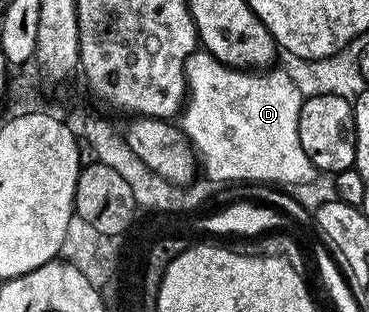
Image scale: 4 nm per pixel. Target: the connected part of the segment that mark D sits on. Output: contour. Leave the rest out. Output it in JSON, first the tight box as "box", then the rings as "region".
{"box":[180,48,316,188],"region":[[[204,48],[195,49],[186,61],[186,89],[188,97],[181,111],[180,129],[194,146],[200,170],[207,179],[229,182],[275,182],[278,186],[291,188],[314,182],[316,171],[312,160],[300,144],[300,108],[303,104],[301,92],[292,84],[284,68],[267,69],[265,72],[235,70],[216,60]]]}

